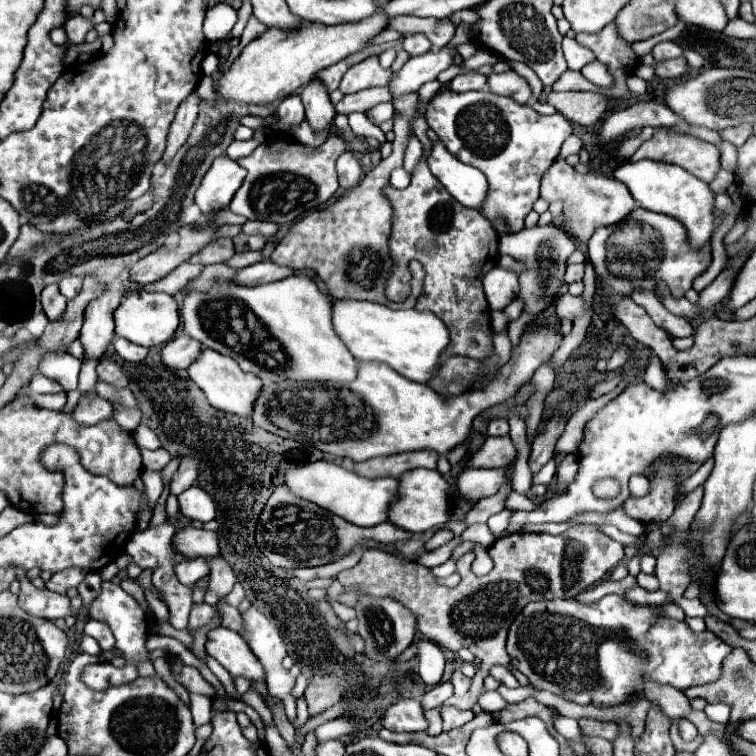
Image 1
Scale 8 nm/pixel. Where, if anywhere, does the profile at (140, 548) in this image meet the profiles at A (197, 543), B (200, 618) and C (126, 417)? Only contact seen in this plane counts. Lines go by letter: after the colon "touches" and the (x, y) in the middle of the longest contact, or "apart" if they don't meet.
A: touches (171, 540)
B: touches (189, 615)
C: apart

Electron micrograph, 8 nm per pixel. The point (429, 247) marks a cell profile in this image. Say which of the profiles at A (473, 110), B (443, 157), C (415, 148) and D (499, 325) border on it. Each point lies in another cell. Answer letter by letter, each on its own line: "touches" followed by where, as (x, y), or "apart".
A: touches (483, 215)
B: touches (442, 183)
C: touches (422, 150)
D: touches (490, 323)

